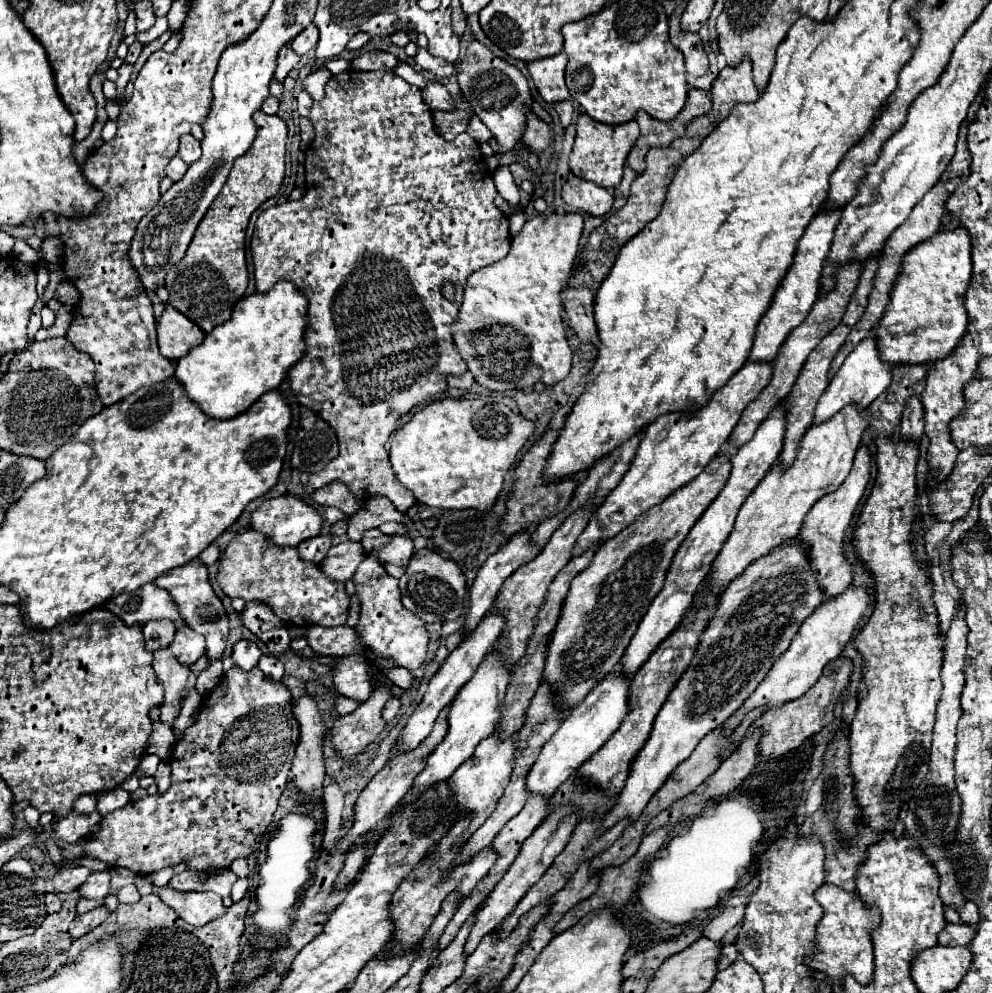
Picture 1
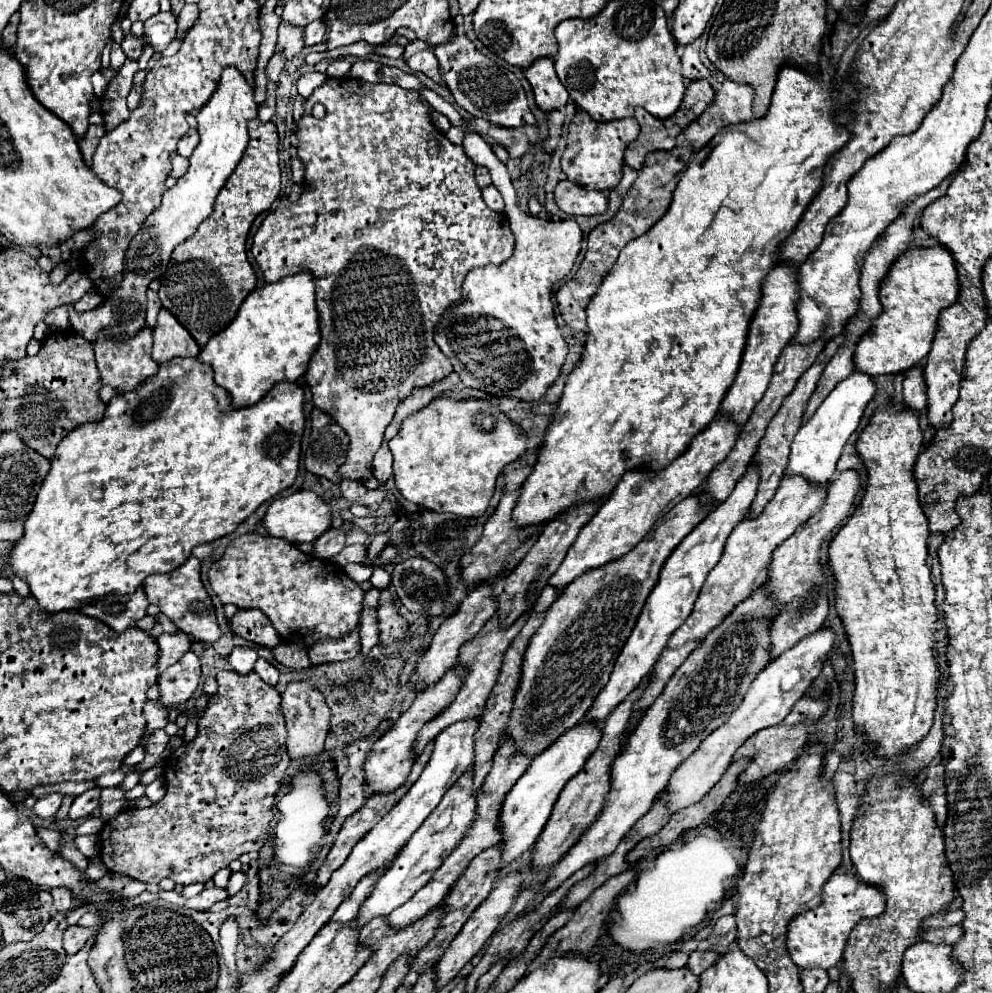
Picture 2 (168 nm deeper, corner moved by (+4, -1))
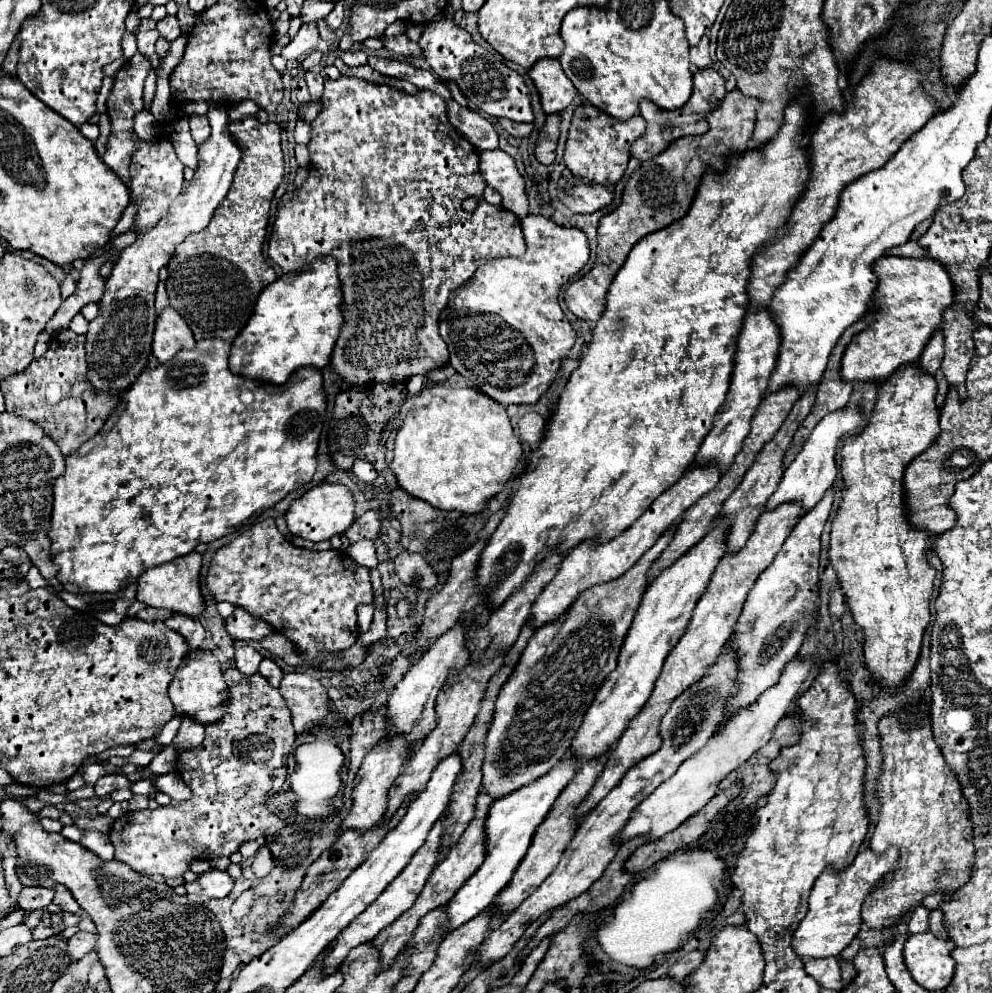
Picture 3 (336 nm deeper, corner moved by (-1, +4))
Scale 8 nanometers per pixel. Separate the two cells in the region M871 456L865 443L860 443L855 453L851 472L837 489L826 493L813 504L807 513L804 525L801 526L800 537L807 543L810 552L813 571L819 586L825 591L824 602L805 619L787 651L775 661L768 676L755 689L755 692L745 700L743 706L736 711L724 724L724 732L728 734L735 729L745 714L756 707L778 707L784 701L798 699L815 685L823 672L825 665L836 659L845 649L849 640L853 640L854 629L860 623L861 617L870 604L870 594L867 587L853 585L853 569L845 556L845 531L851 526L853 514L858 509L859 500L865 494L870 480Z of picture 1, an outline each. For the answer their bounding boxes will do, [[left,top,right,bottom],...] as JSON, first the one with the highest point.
[[800,443,871,602],[724,585,870,734]]

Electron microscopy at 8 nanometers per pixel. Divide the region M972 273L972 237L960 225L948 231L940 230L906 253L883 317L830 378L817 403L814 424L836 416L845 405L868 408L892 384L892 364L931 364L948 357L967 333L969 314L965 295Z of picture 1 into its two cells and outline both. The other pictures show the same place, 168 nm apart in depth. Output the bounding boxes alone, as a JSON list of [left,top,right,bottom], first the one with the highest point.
[[876,226,972,364],[814,326,892,424]]

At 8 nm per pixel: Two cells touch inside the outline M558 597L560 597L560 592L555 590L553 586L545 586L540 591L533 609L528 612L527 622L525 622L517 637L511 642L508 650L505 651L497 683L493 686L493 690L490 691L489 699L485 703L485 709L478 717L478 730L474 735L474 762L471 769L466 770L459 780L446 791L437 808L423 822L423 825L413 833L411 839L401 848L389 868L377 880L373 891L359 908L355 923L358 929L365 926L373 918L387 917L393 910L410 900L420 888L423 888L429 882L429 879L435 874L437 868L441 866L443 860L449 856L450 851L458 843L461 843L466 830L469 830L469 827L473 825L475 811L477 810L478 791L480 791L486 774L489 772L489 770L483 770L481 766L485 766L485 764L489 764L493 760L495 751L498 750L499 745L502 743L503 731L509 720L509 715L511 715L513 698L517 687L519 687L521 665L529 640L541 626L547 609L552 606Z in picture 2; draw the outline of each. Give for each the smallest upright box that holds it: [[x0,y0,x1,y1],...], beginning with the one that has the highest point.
[[471,586,560,795],[355,769,477,929]]

